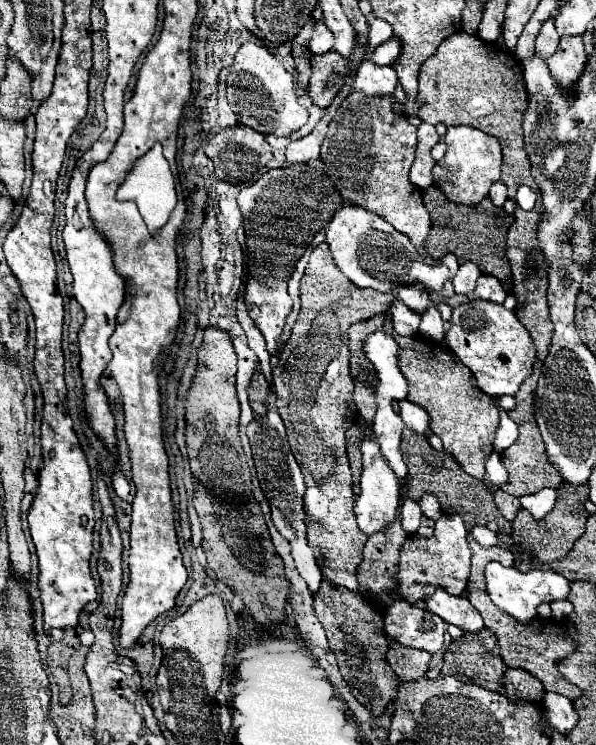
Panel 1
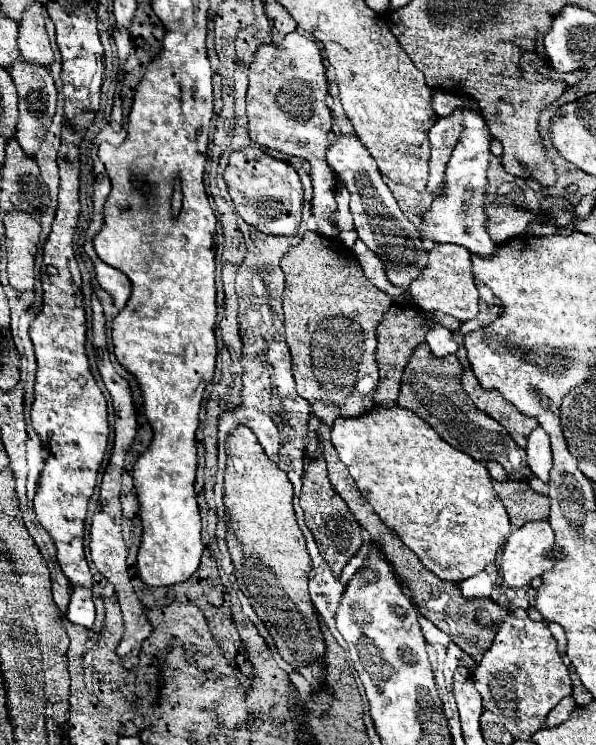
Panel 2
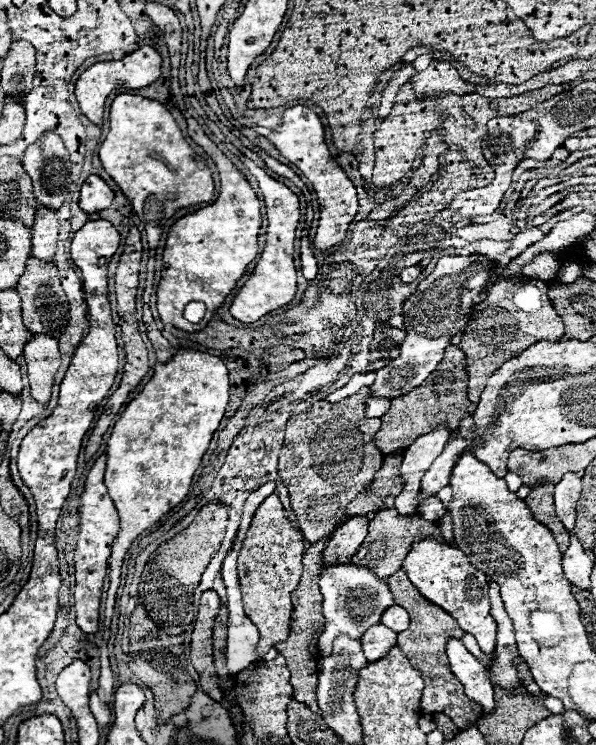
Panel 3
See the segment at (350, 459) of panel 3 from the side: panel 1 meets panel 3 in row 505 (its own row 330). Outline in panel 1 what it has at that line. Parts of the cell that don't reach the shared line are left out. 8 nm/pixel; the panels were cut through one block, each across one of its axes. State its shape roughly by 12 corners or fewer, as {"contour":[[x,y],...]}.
{"contour":[[328,244],[272,372],[306,478],[308,544],[358,590],[348,328],[394,294],[358,288]]}

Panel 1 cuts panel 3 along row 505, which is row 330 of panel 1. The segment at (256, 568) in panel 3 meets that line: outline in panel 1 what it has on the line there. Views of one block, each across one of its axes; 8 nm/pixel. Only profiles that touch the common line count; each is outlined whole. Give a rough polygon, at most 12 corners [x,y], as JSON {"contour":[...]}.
{"contour":[[308,164],[242,188],[246,306],[268,352],[292,310],[286,284],[344,208]]}

